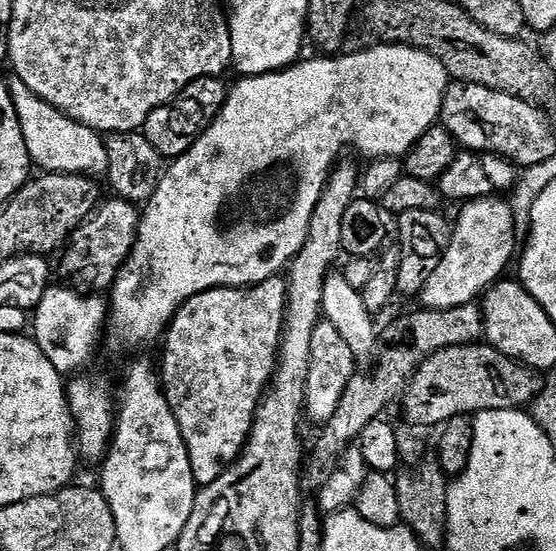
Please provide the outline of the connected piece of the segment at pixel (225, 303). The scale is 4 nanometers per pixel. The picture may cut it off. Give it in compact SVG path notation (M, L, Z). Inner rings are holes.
M281 277L256 283L254 287L216 287L186 301L165 330L165 352L161 355L159 378L175 421L183 433L191 473L198 488L211 485L211 481L219 478L241 455L249 440L257 416L257 404L277 371L288 296L289 284Z

